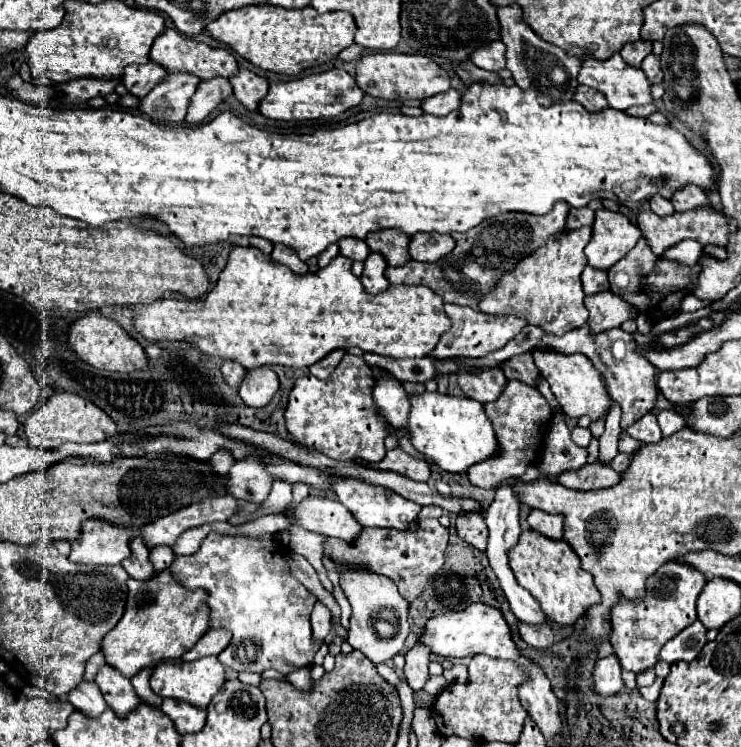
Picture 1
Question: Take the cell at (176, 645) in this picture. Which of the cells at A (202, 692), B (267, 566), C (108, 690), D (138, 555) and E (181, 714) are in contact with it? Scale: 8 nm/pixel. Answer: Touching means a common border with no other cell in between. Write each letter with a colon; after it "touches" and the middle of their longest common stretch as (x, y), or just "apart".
A: touches (167, 660)
B: touches (194, 589)
C: touches (118, 670)
D: touches (142, 579)
E: apart

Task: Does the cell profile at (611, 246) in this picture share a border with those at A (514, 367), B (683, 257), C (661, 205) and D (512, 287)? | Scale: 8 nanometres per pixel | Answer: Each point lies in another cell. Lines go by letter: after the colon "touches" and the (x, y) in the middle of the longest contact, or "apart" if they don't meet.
A: apart
B: apart
C: apart
D: touches (586, 245)

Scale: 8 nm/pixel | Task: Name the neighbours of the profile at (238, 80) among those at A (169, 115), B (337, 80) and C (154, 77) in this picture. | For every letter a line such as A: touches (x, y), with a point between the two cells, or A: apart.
A: apart
B: touches (262, 98)
C: apart

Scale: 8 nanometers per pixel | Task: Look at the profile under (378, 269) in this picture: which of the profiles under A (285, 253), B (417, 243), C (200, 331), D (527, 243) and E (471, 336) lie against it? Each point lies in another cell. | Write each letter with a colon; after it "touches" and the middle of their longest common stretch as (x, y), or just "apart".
A: apart
B: apart
C: touches (369, 292)
D: touches (386, 276)
E: apart

